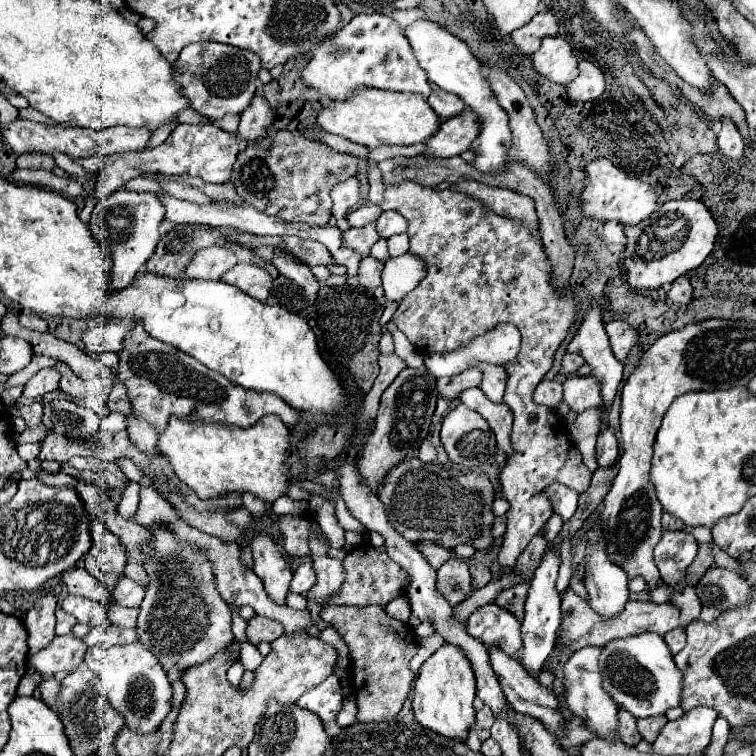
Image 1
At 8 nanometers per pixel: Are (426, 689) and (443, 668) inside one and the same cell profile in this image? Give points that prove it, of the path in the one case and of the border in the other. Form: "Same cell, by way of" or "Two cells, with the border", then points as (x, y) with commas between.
Same cell, by way of (435, 679)

